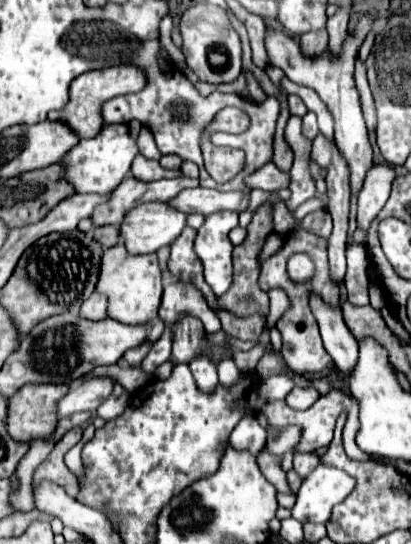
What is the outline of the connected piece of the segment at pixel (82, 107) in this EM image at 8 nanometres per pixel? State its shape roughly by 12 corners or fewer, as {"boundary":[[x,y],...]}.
{"boundary":[[136,65],[88,71],[70,85],[70,101],[48,119],[80,137],[104,127],[100,105],[138,93],[148,75]]}

